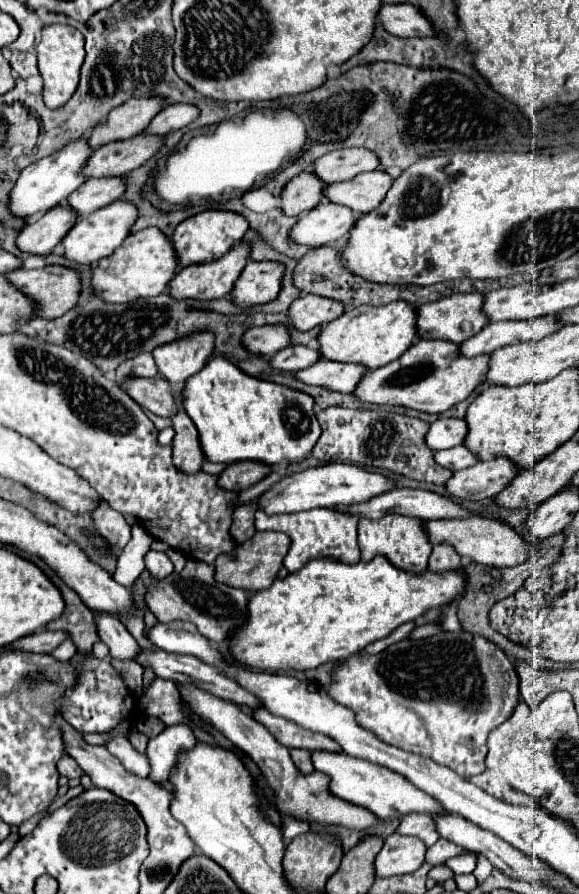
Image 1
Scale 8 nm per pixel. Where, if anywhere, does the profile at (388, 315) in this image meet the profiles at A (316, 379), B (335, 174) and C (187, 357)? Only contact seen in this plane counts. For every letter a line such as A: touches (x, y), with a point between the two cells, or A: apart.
A: touches (345, 362)
B: apart
C: apart

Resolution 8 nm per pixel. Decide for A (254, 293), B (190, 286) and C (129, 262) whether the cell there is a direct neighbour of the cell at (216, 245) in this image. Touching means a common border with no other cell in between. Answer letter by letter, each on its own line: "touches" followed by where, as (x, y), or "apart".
A: apart
B: touches (211, 260)
C: touches (174, 253)

